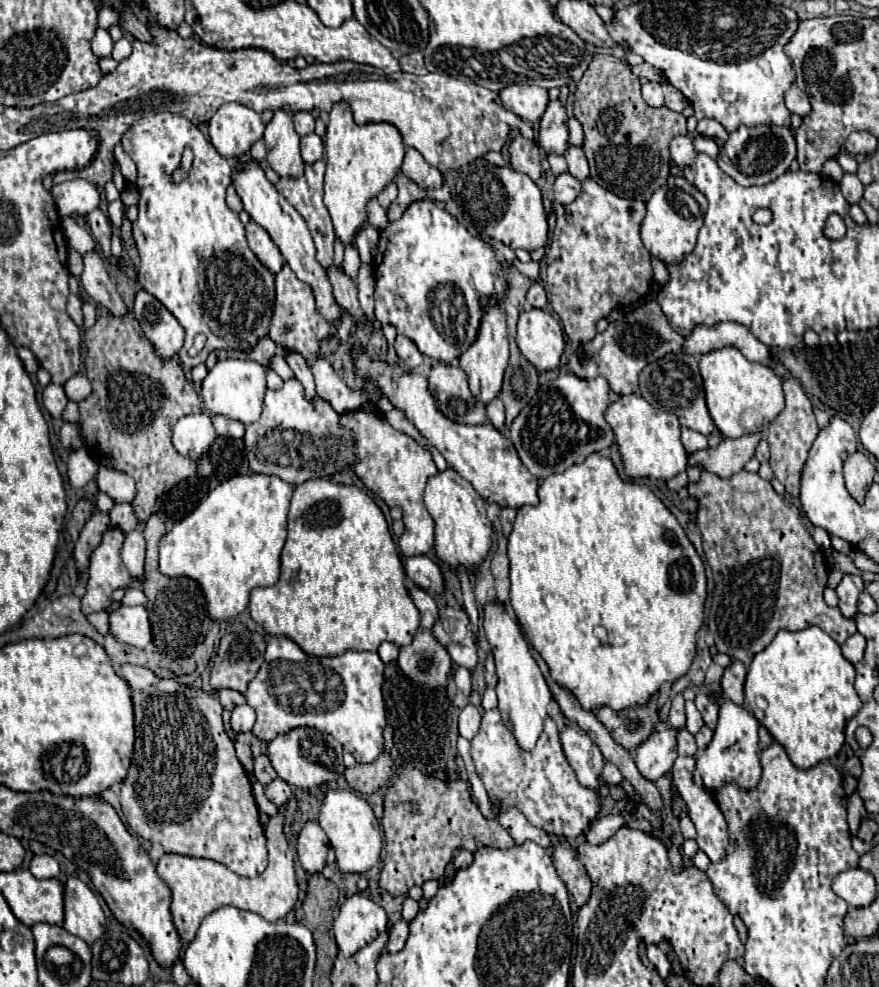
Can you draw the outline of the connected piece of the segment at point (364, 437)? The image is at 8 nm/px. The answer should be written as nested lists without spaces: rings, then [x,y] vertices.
[[[348,411],[342,415],[342,425],[348,427],[356,437],[354,445],[358,461],[354,463],[354,471],[358,473],[358,477],[384,503],[388,503],[390,507],[400,507],[404,511],[406,529],[398,539],[404,559],[414,555],[426,555],[434,547],[434,519],[422,503],[422,493],[426,487],[426,479],[438,473],[430,451],[418,445],[410,435],[396,431],[380,417],[378,411]]]

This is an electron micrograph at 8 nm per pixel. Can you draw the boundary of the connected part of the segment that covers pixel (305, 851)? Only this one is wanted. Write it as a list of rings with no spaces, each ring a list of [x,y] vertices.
[[[308,821],[298,837],[298,859],[308,875],[320,873],[326,865],[328,839],[322,827],[314,821]]]

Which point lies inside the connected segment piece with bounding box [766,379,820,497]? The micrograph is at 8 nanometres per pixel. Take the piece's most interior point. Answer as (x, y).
(790, 436)

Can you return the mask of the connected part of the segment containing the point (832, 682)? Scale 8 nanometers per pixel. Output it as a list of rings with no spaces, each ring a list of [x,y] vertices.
[[[806,627],[804,631],[778,631],[774,641],[758,655],[754,655],[744,684],[744,704],[772,737],[786,749],[796,767],[808,769],[818,761],[832,759],[845,744],[846,723],[860,711],[862,701],[854,689],[856,669],[842,655],[840,645],[820,627]]]

